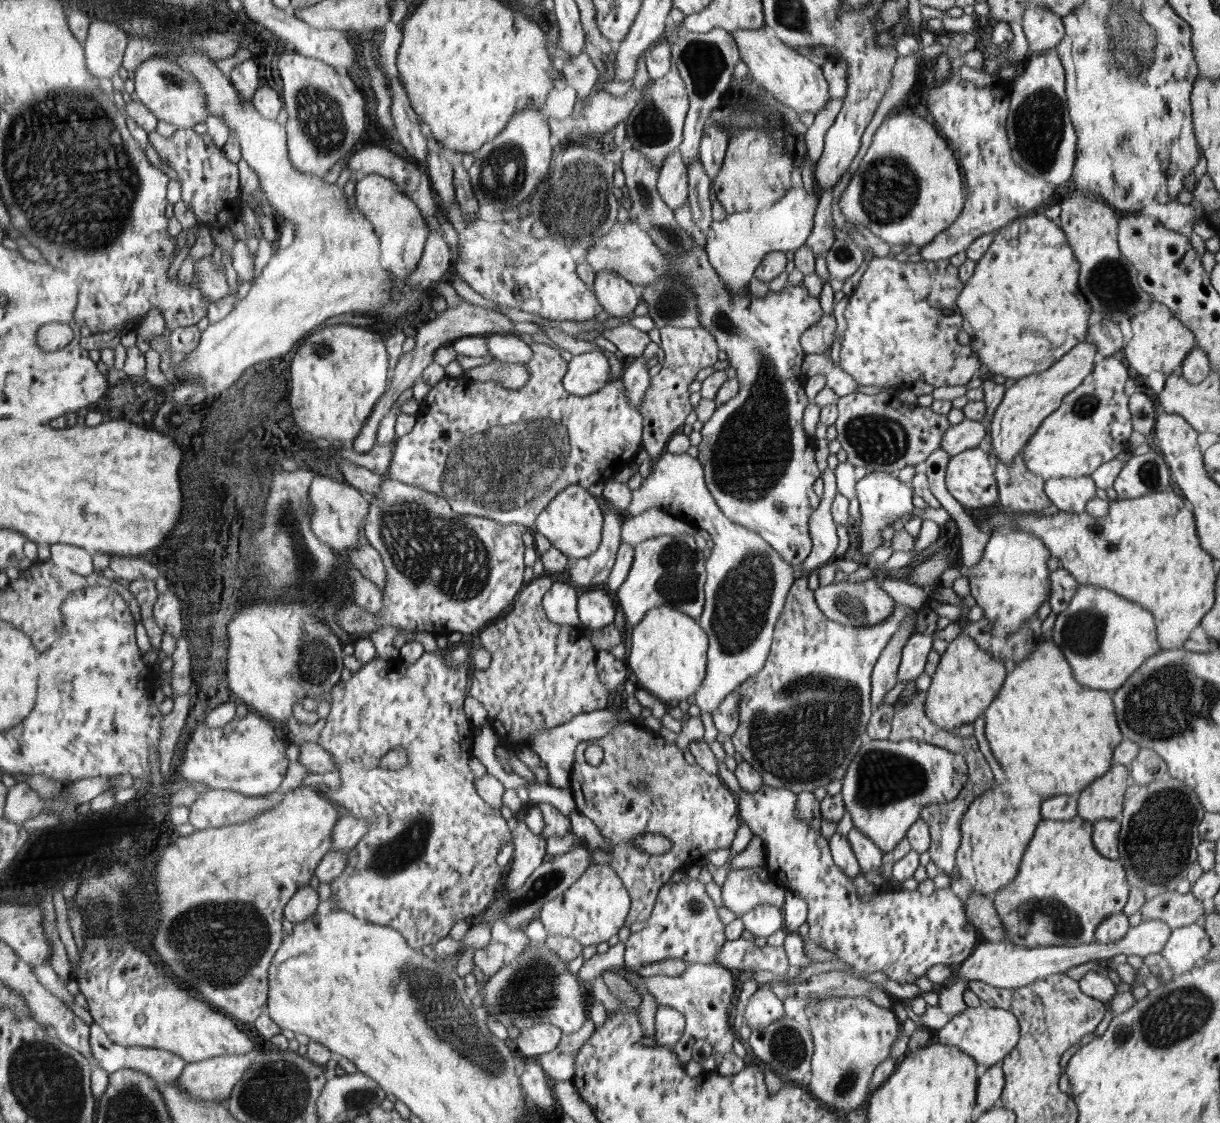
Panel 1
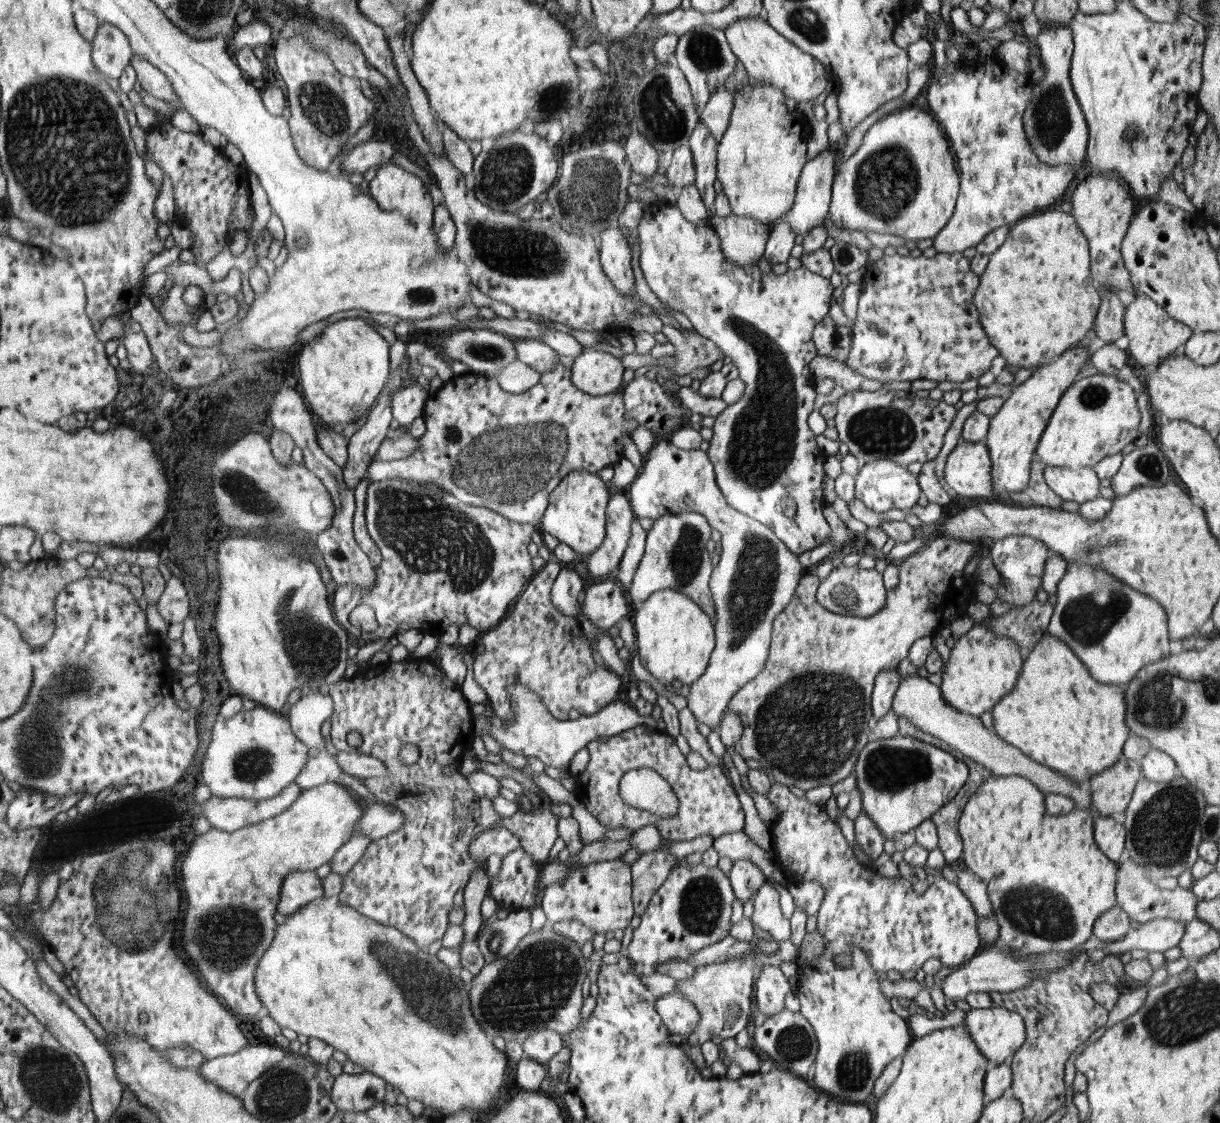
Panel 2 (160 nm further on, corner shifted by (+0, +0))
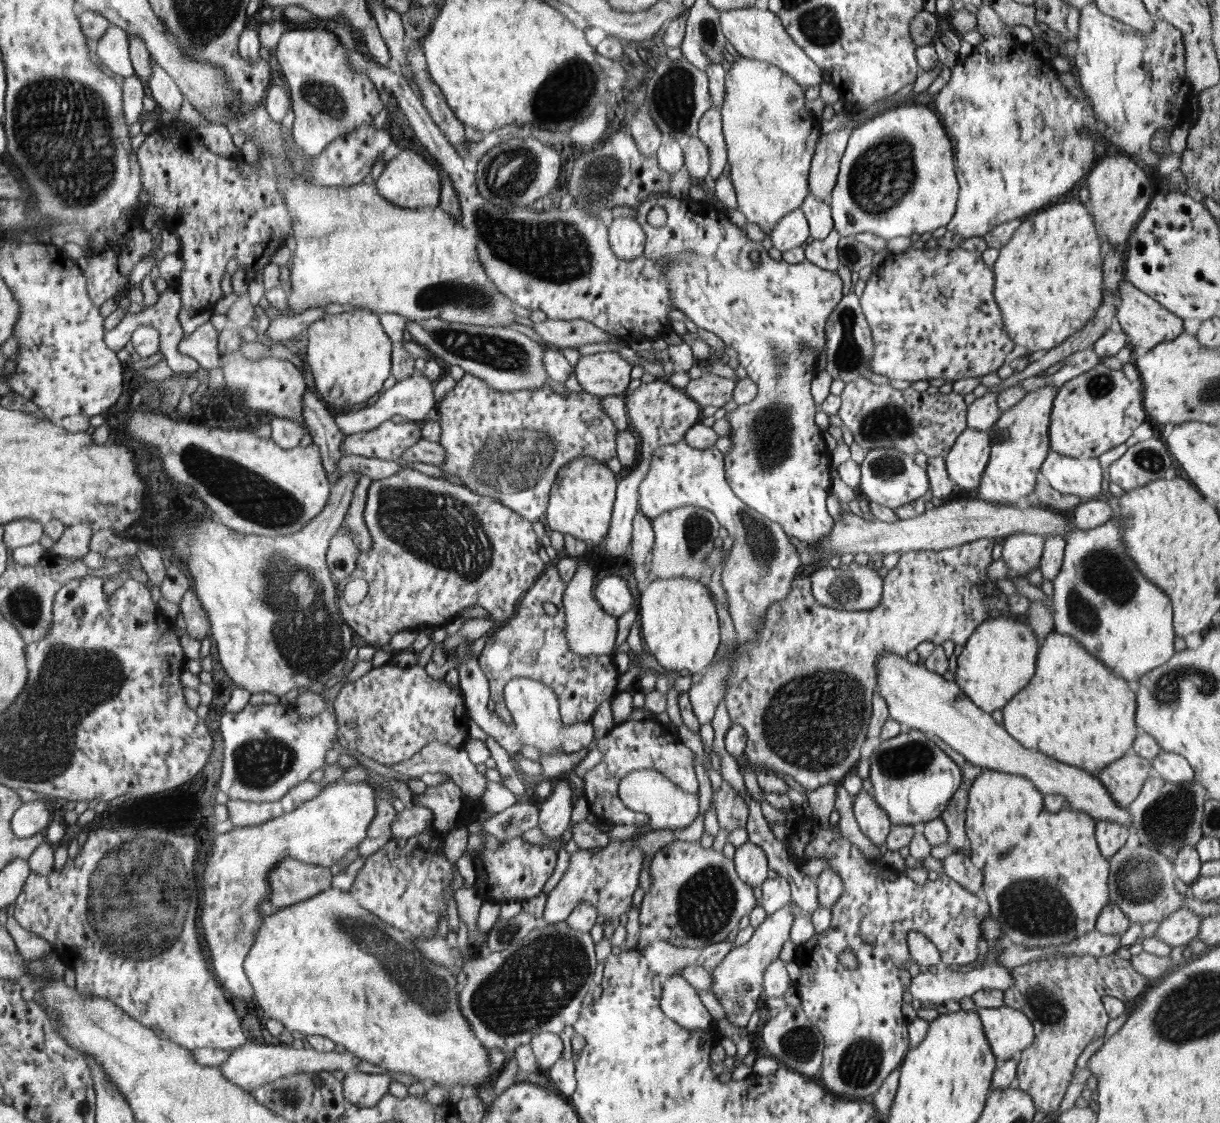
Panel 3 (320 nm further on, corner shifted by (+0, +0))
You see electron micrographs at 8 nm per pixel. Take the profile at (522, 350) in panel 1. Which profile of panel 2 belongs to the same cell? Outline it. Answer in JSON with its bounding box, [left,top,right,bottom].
[514,339,559,373]

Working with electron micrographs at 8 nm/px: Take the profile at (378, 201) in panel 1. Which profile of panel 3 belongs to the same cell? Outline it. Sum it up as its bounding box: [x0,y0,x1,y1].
[377,149,441,208]

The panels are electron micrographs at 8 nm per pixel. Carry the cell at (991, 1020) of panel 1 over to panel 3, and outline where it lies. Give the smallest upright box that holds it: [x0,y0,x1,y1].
[976,1004,1035,1066]

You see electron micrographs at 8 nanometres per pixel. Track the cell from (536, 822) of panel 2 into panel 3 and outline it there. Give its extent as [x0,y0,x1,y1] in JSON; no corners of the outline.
[538,780,574,842]

